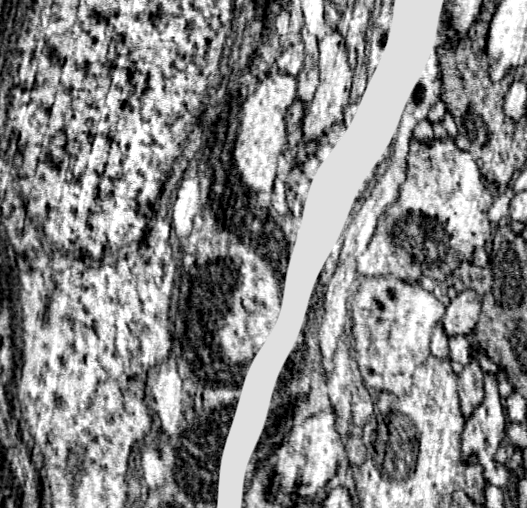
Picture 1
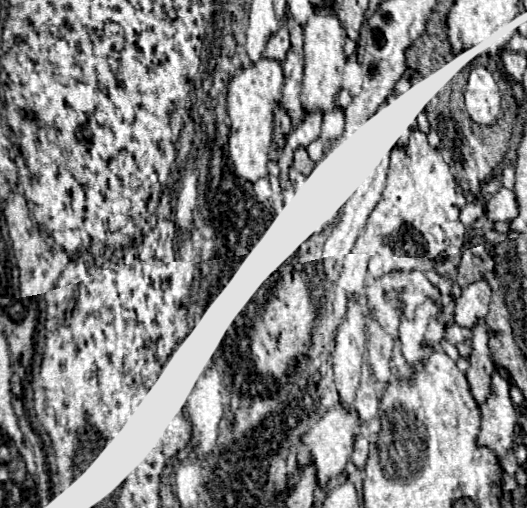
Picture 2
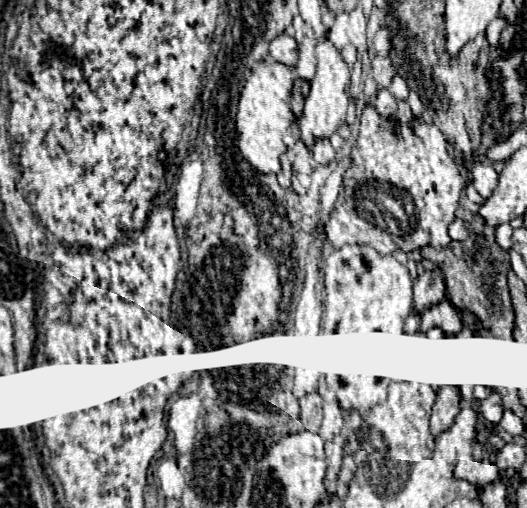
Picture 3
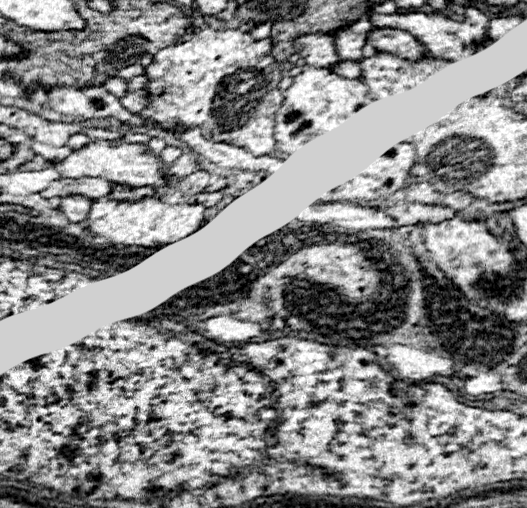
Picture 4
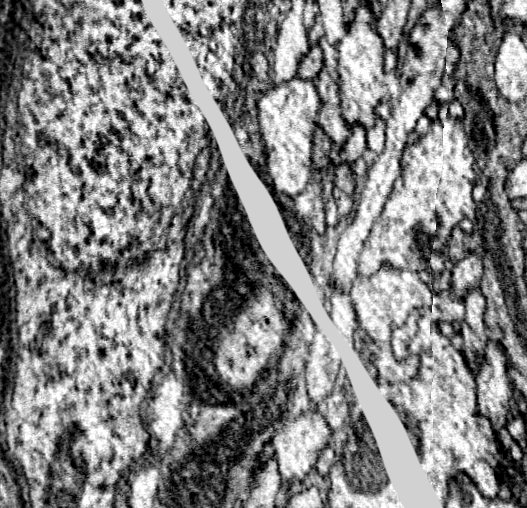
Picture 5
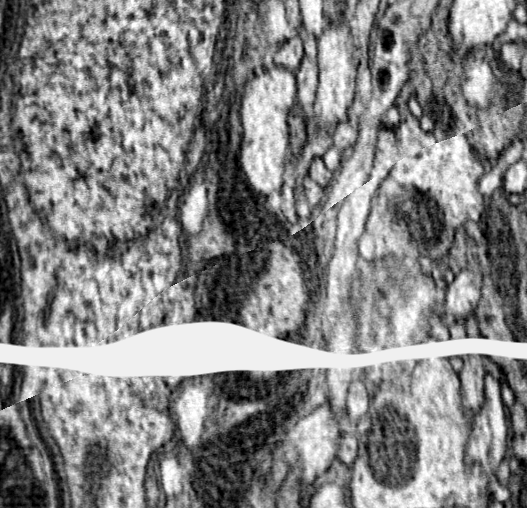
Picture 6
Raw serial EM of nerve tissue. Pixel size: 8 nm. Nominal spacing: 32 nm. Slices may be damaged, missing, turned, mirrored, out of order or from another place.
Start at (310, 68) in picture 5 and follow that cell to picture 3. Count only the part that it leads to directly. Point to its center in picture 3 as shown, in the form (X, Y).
(284, 51)

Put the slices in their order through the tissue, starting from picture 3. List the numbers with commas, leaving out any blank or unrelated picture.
3, 4, 1, 6, 2, 5

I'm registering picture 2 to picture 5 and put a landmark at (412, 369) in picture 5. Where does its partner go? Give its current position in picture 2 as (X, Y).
(420, 367)

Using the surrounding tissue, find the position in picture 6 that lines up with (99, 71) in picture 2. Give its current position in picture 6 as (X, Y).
(112, 80)

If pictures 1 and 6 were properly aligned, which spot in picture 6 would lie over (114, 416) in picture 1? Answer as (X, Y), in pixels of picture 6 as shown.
(135, 425)

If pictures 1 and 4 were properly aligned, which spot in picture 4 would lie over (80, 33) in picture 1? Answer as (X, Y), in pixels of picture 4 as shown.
(46, 428)

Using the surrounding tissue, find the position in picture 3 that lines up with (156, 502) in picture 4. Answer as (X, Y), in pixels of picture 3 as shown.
(7, 142)

